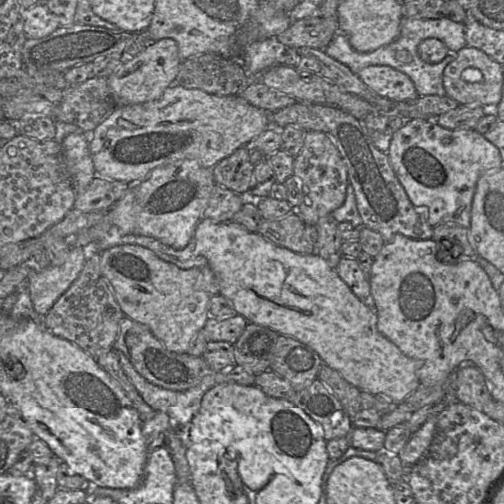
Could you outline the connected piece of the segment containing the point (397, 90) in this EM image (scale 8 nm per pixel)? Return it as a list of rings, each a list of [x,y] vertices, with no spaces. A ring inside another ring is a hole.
[[[371,65],[363,68],[358,73],[359,78],[374,92],[392,101],[415,99],[418,96],[413,81],[400,70],[387,65]]]

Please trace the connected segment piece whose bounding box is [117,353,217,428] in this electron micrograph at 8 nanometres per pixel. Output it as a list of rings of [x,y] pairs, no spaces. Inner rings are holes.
[[[124,354],[117,355],[124,373],[146,404],[155,411],[168,414],[174,423],[173,426],[183,428],[190,424],[200,409],[204,394],[217,384],[215,378],[208,375],[198,385],[185,391],[165,389],[141,376]]]

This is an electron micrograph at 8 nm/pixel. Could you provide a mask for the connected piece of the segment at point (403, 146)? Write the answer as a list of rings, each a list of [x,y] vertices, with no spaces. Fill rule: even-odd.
[[[424,118],[406,119],[402,127],[393,134],[387,154],[412,204],[420,212],[420,208],[427,208],[426,220],[432,227],[451,224],[468,228],[479,178],[503,166],[499,149],[475,129],[448,129],[437,124],[435,120]]]

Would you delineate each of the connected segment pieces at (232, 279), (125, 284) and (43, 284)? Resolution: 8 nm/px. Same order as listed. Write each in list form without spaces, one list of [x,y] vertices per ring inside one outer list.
[[[201,218],[193,240],[195,251],[204,256],[219,280],[219,294],[229,299],[237,314],[249,323],[270,328],[311,347],[323,364],[337,370],[350,384],[373,395],[383,395],[396,404],[404,401],[420,385],[417,370],[422,366],[403,354],[377,329],[377,314],[366,306],[316,252],[303,255],[276,245],[258,232],[250,232],[233,221],[213,222]]]
[[[134,244],[115,246],[102,251],[100,266],[124,315],[147,326],[168,350],[187,353],[191,341],[204,328],[210,317],[208,306],[211,296],[204,290],[204,279],[200,268],[180,269],[172,263],[163,261],[150,249]]]
[[[70,247],[69,255],[61,266],[50,266],[32,272],[26,280],[35,311],[45,316],[55,302],[70,288],[86,264],[82,247]]]

